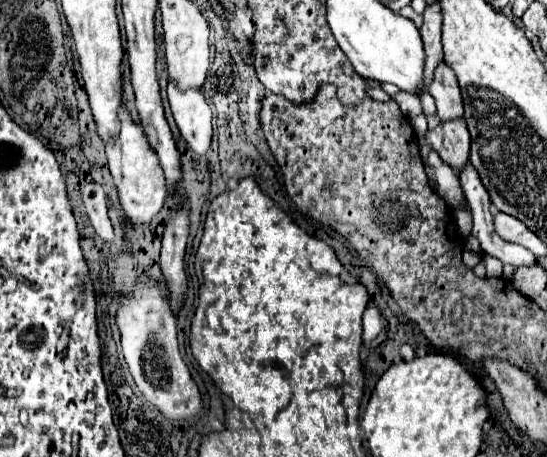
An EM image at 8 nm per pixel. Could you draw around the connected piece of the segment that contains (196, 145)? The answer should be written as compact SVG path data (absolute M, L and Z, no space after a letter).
M172 79L168 81L168 103L174 115L174 121L180 129L180 135L188 147L206 155L212 139L212 111L200 93L200 89L178 89Z

